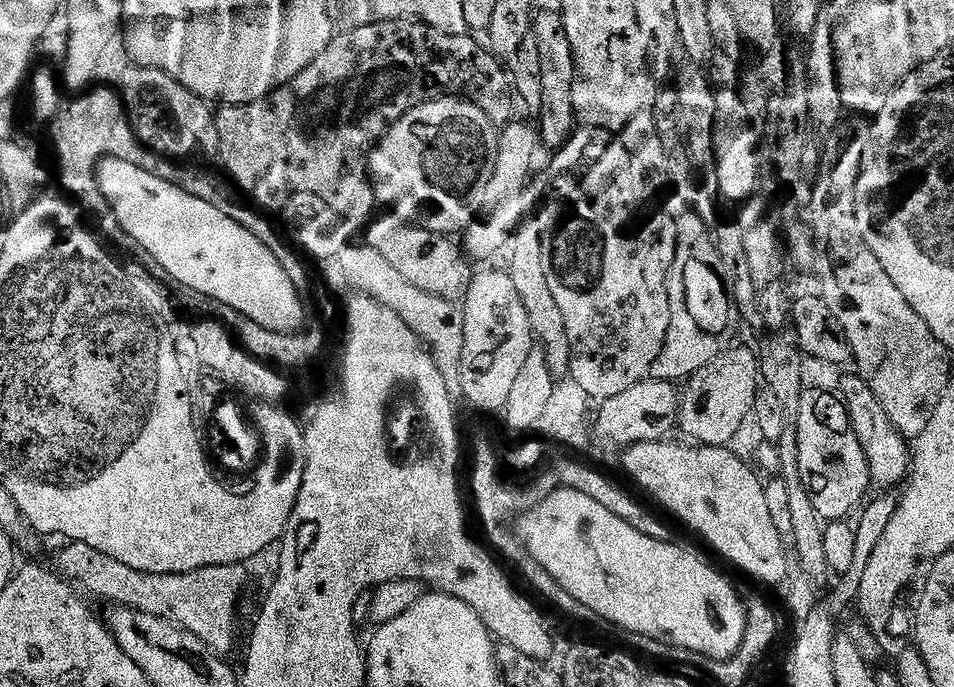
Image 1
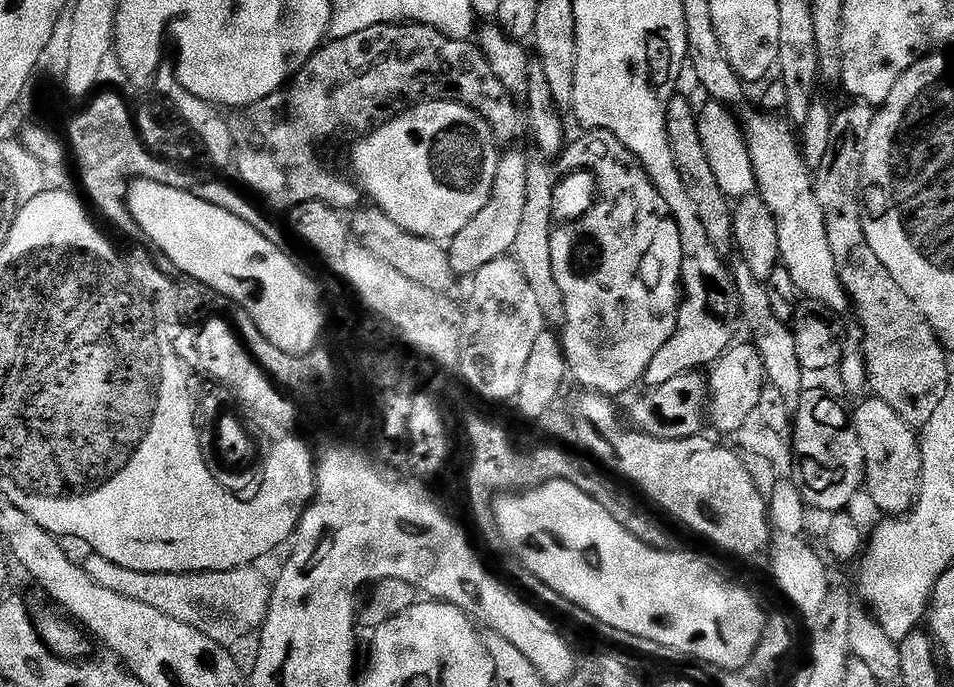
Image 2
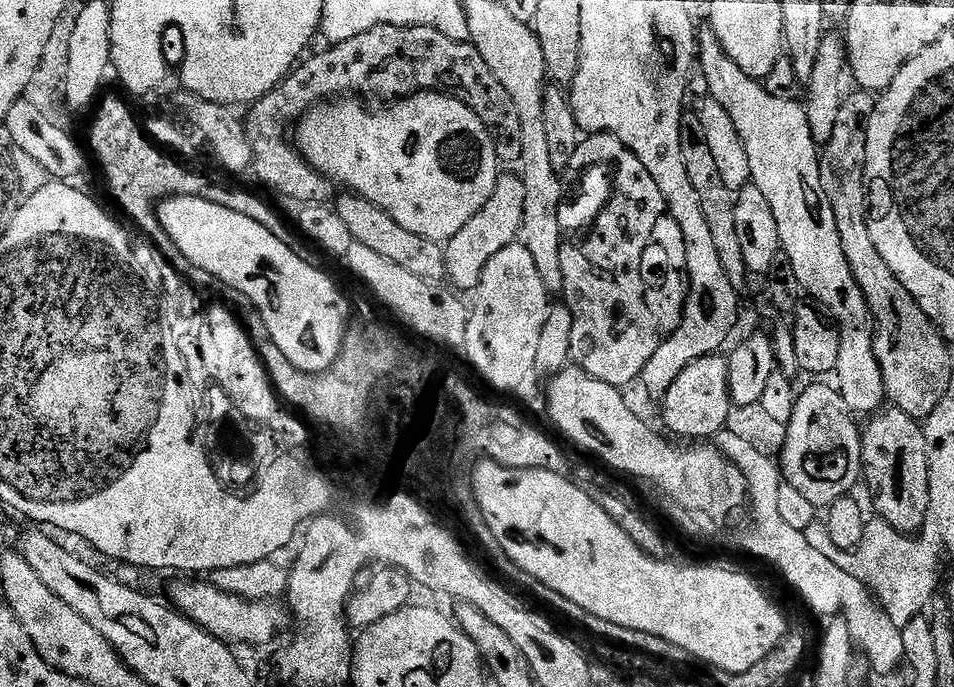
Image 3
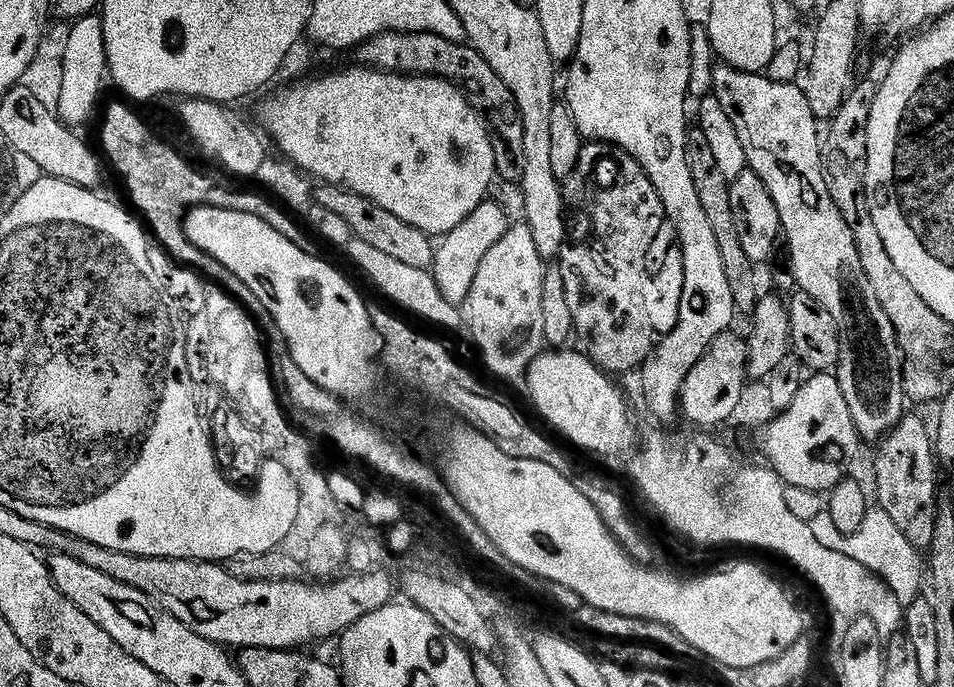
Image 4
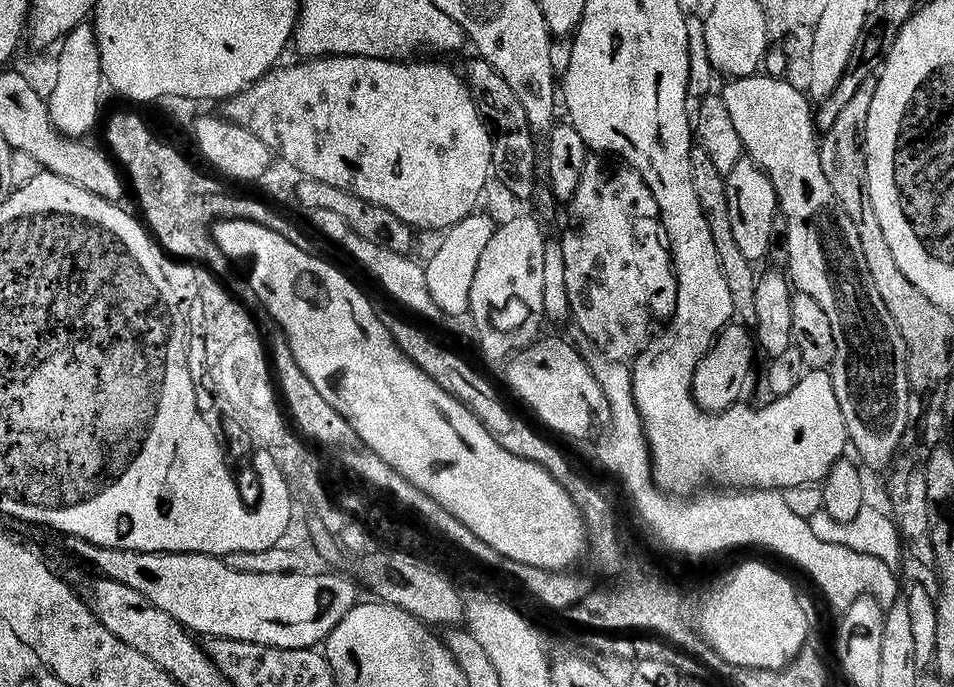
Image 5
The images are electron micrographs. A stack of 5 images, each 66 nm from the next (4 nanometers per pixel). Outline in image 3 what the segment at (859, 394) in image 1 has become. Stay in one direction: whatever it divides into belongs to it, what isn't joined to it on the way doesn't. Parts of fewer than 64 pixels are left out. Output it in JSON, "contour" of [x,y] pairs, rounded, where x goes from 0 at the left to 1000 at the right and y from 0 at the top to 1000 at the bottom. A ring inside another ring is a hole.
{"contour":[[[935,591],[915,604],[910,620],[903,630],[903,677],[906,705],[910,707],[917,742],[926,761],[941,771],[948,779],[963,776],[973,753],[974,696],[976,693],[976,659],[971,649],[968,619],[950,603],[943,594]]]}

